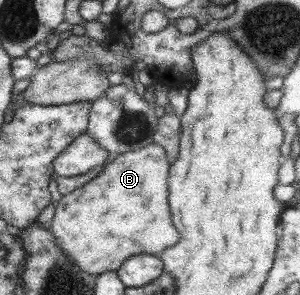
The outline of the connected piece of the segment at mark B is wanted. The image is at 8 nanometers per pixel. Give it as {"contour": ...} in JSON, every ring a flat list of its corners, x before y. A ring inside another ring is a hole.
{"contour":[[152,142,142,148,115,155,104,165,103,171,85,185,71,193,56,198,53,224,49,228,56,237,59,249,85,273,99,275,105,271,117,271,133,255,159,256,180,240,180,233,173,225,168,204,168,177,170,161,166,151]]}

